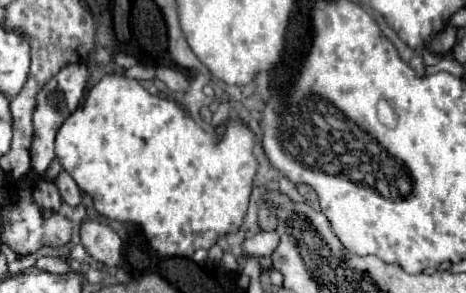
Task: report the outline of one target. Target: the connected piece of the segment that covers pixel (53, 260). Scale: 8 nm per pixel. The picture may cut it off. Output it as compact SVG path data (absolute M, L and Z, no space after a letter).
M40 257L36 261L36 267L42 271L52 271L52 273L68 273L70 271L70 267L58 257Z

